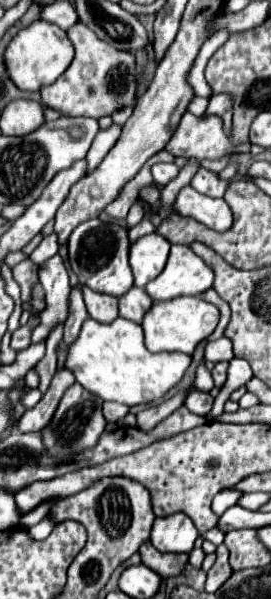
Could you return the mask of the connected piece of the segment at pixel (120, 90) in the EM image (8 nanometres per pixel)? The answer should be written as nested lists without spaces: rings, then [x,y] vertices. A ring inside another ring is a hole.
[[[81,23],[71,27],[67,31],[73,47],[75,47],[75,59],[69,65],[69,71],[63,73],[51,87],[43,87],[43,103],[67,117],[91,117],[91,119],[101,119],[105,115],[113,115],[115,111],[123,107],[133,107],[137,101],[137,63],[135,57],[129,51],[119,51],[111,47],[109,43],[103,43],[101,39],[95,37],[95,33]]]

